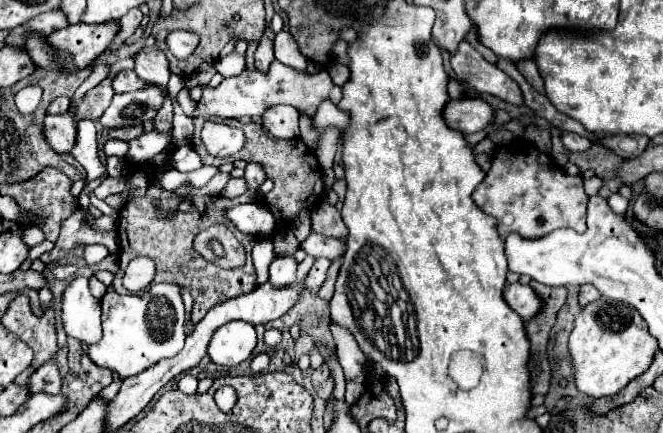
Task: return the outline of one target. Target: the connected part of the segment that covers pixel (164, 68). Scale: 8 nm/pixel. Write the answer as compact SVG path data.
M146 47L136 55L136 73L140 79L150 81L158 87L166 87L170 69L168 59L158 47Z

